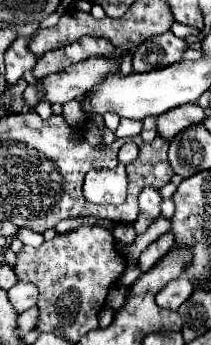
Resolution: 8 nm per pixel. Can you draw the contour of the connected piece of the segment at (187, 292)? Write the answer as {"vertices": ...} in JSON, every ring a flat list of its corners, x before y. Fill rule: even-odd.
{"vertices":[[183,274,183,276,179,276,177,280,171,280,167,286,163,286,159,290,157,306,167,308,167,310,177,310,193,294,193,290,195,290,195,286]]}

